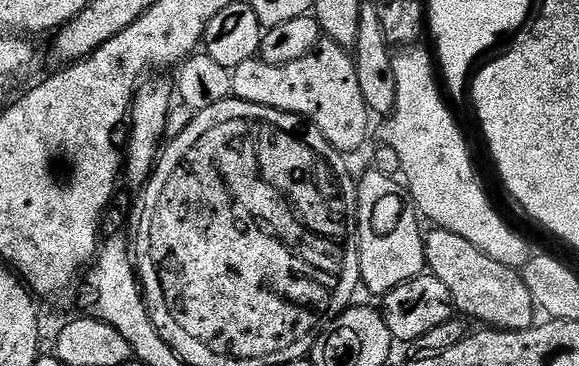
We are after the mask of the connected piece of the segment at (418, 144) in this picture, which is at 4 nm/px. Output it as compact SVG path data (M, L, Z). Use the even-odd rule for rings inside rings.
M402 47L393 57L397 85L395 106L387 120L387 144L399 154L400 175L405 176L409 196L414 206L430 220L430 225L459 234L459 238L467 238L471 246L500 260L503 266L524 269L525 263L531 259L529 244L519 233L512 232L508 222L489 205L489 196L477 181L473 156L469 153L462 125L453 128L453 120L449 120L445 108L441 108L441 100L437 100L437 92L433 92L429 62L425 60L425 52L407 47Z

